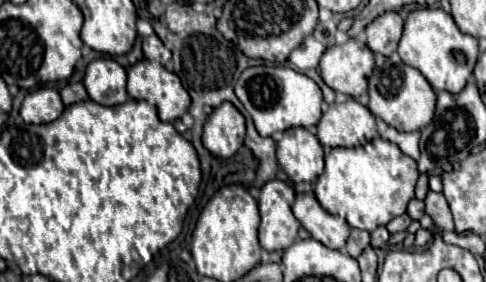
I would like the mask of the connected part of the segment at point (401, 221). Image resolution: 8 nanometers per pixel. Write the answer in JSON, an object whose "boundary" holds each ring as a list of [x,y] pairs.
{"boundary":[[[405,213],[405,215],[399,215],[395,217],[393,221],[389,221],[389,225],[385,225],[389,229],[389,233],[397,233],[397,231],[405,231],[411,223],[411,217]]]}

